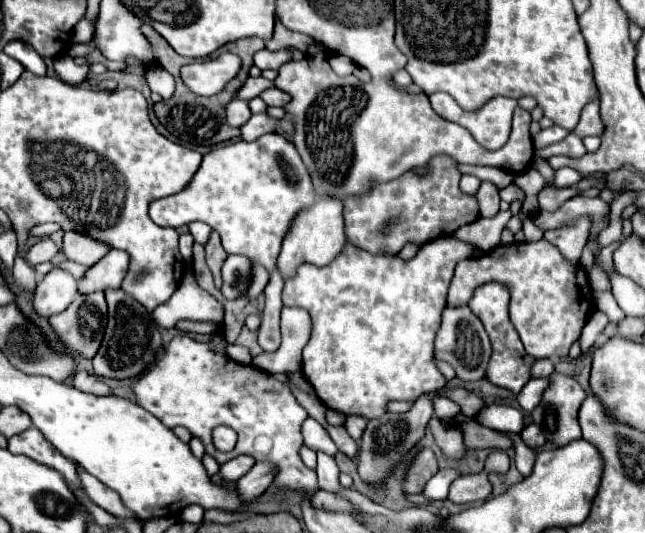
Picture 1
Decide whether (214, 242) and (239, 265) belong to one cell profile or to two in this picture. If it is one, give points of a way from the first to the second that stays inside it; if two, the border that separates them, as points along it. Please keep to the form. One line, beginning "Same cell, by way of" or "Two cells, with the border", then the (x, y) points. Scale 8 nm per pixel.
Two cells, with the border (220, 289), (223, 287), (222, 267), (225, 263), (225, 260), (228, 258), (228, 255)

